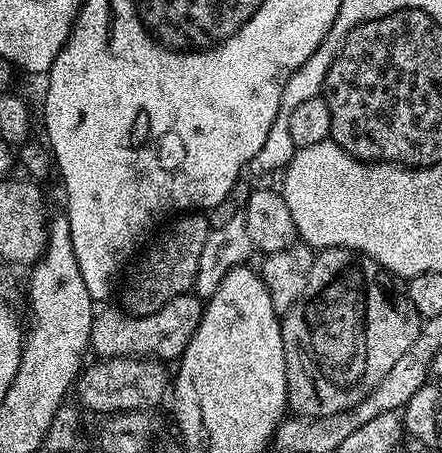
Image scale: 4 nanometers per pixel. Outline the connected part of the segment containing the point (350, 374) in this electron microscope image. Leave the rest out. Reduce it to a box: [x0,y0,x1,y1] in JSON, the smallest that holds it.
[281,248,420,420]

